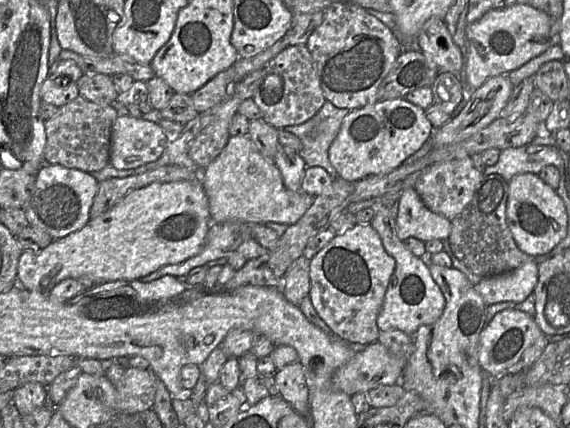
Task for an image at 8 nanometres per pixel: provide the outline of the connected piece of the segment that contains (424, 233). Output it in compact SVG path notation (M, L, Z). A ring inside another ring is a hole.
M413 188L401 193L396 217L397 237L403 242L409 237L422 242L446 240L451 232L451 221L431 212Z

